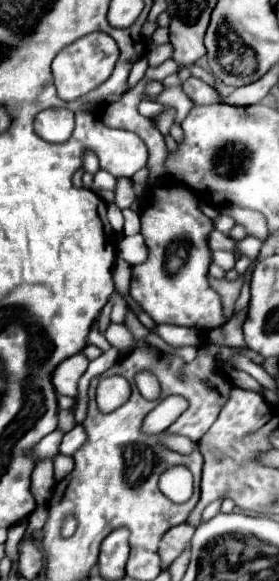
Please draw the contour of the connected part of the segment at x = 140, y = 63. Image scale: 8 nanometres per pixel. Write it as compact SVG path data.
M145 56L133 64L128 78L129 89L133 88L143 78L147 68L148 61Z

